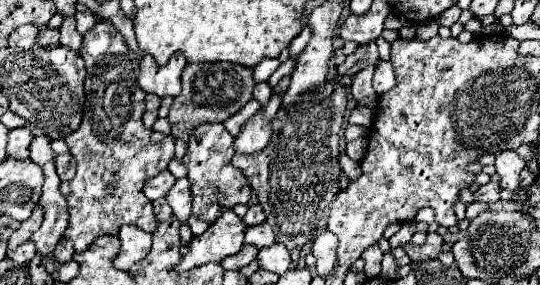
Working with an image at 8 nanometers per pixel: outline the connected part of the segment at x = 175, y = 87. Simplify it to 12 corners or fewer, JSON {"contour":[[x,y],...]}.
{"contour":[[183,53],[159,67],[153,57],[139,61],[139,87],[159,97],[181,93]]}

